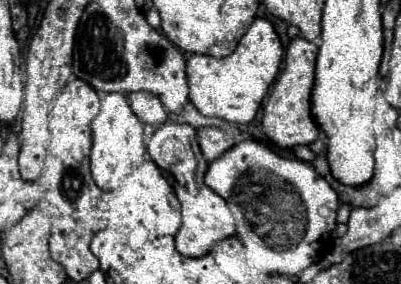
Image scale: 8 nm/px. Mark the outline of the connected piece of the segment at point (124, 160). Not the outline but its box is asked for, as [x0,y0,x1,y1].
[91,93,147,189]

